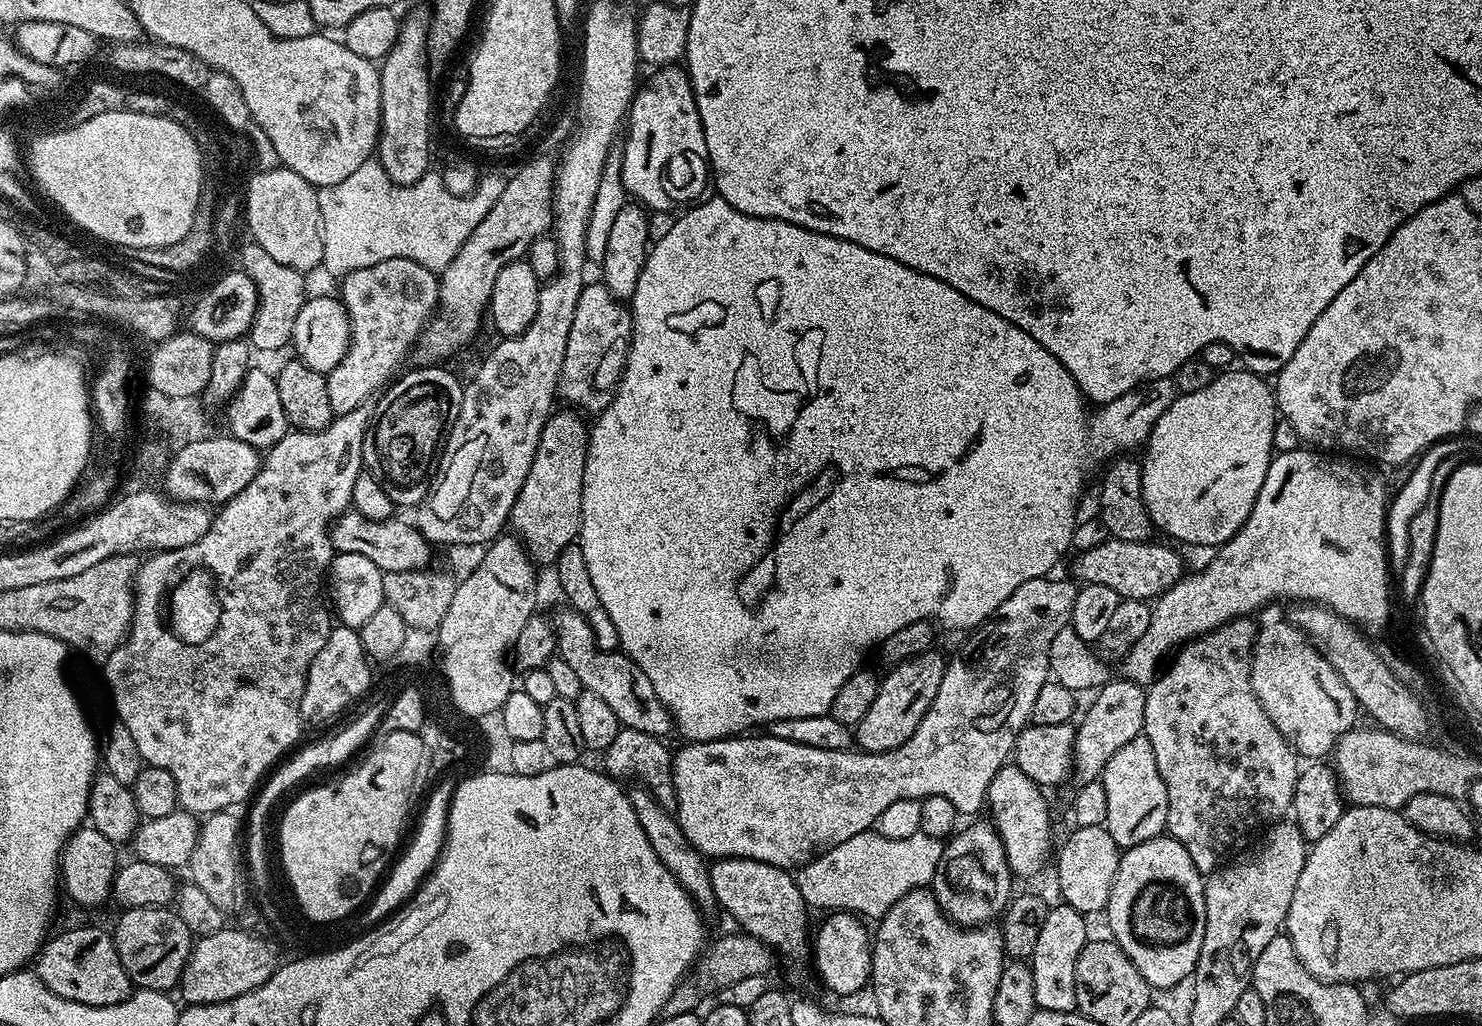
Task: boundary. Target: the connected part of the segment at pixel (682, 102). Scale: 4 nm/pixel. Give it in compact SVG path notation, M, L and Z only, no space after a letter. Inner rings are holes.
M667 66L657 67L652 74L645 84L643 81L642 87L632 97L632 107L628 109L622 182L625 184L627 195L645 209L652 212L675 213L685 206L695 205L709 191L707 188L710 188L710 165L706 150L706 134L702 130L702 118L698 114L694 90L687 71L680 66Z

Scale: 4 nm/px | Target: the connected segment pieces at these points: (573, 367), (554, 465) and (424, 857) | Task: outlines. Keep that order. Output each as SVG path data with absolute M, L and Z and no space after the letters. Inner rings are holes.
M602 282L585 283L578 298L578 310L574 310L570 342L566 342L566 362L562 362L558 385L559 399L568 403L565 405L585 413L603 412L612 400L613 389L624 375L631 345L632 314L629 305L618 299Z
M576 410L553 411L538 442L534 462L512 507L510 528L537 565L555 565L558 554L580 535L582 478L588 453L589 425Z
M444 777L429 796L420 816L416 832L403 849L403 856L393 863L391 870L375 894L371 897L369 904L365 907L366 918L370 924L381 923L391 917L398 909L402 908L408 900L415 895L417 889L426 880L435 867L436 861L443 852L444 843L447 840L448 809L451 805L452 796L456 790L457 777Z

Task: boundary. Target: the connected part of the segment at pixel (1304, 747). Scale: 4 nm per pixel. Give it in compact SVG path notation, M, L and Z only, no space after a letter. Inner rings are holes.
M1280 618L1270 621L1269 624L1259 625L1248 666L1248 681L1252 684L1252 693L1258 698L1262 710L1266 710L1270 722L1274 722L1282 738L1286 738L1301 757L1309 756L1309 761L1319 761L1327 752L1329 755L1341 736L1351 732L1357 723L1358 705L1350 686L1346 686L1334 666L1326 662L1326 658L1308 639L1308 635L1301 628L1288 623L1287 619Z

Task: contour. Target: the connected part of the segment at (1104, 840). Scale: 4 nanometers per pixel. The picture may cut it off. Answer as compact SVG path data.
M1082 826L1081 828L1073 827L1071 829L1072 833L1069 834L1068 837L1064 840L1064 845L1060 848L1060 853L1055 853L1054 862L1056 858L1056 884L1060 887L1060 897L1059 899L1063 901L1063 903L1068 904L1074 910L1078 910L1079 912L1083 912L1085 914L1091 914L1091 912L1100 912L1104 907L1108 904L1108 899L1113 899L1114 889L1118 884L1118 877L1116 871L1118 870L1118 866L1120 865L1120 857L1122 855L1121 849L1117 848L1116 843L1114 842L1114 838L1110 838L1110 834L1108 833L1107 828L1103 826Z

